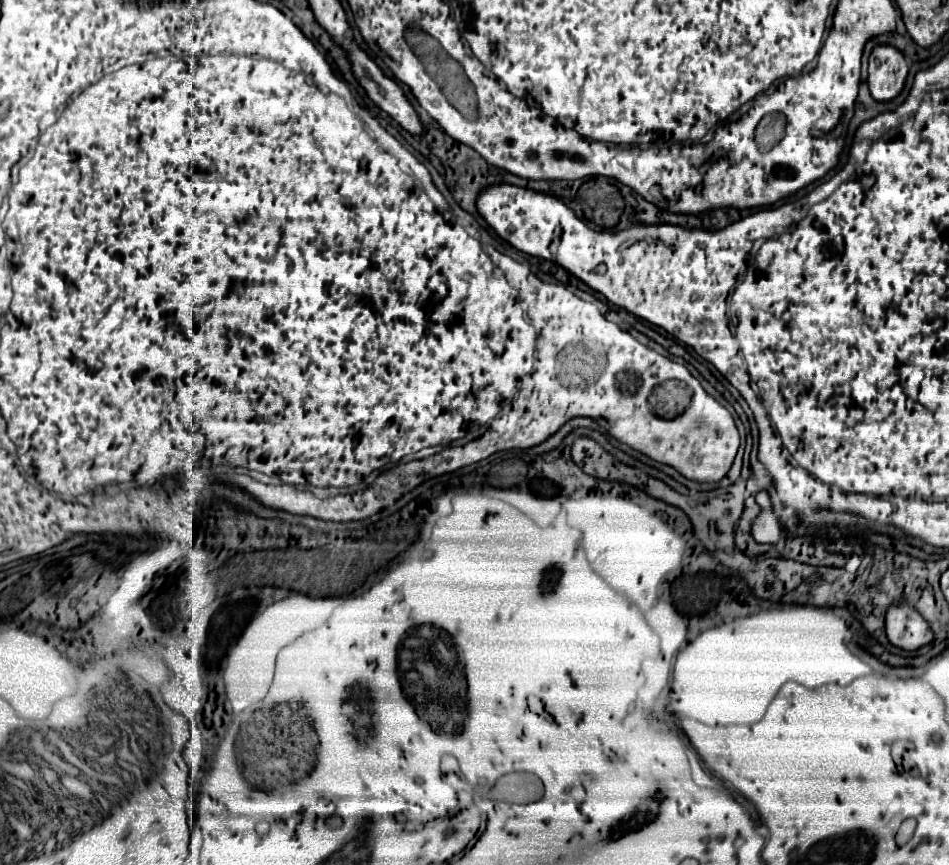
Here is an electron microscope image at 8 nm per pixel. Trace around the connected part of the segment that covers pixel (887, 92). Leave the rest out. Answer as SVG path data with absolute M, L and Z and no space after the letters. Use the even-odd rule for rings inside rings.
M877 45L869 57L869 89L877 101L897 97L905 85L907 63L903 53L893 45Z

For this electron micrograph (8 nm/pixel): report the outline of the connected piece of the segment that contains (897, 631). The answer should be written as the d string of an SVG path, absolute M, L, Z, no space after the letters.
M907 603L889 607L885 617L885 631L893 645L913 651L933 639L933 631L927 621Z

